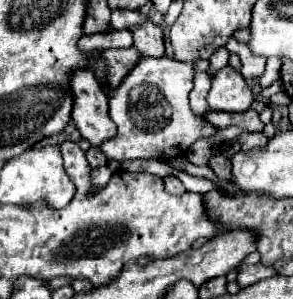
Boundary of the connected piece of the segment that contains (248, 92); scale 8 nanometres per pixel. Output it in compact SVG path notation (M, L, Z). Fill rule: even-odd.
M230 66L218 70L218 74L214 74L212 78L212 88L208 92L208 106L212 110L218 110L218 112L246 112L254 102L254 94L252 94L252 88L244 82L242 74L240 72L234 72Z

